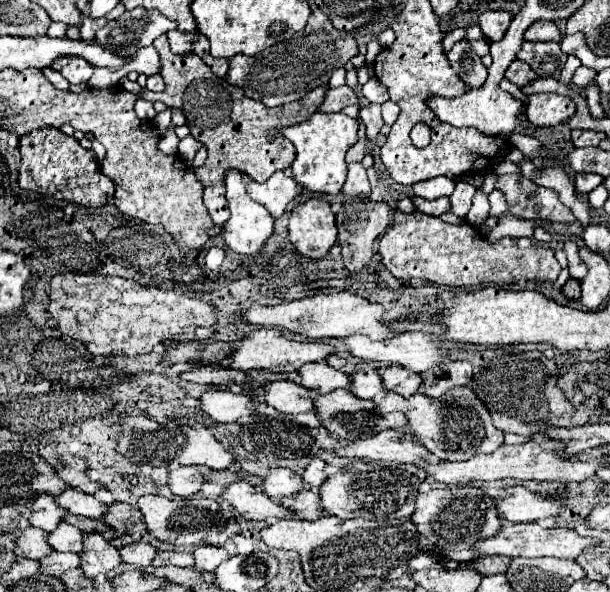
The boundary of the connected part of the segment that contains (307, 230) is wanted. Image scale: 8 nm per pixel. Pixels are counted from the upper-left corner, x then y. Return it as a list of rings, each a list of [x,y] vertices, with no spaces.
[[[308,198],[290,212],[290,242],[308,258],[324,258],[336,242],[338,228],[330,204],[322,198]]]

